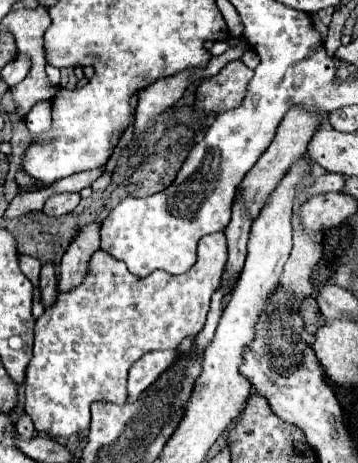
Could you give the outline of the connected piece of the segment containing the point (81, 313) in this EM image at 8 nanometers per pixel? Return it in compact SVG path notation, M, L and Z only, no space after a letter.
M223 232L201 238L197 264L181 274L165 274L163 270L153 272L149 278L133 276L123 262L117 262L105 252L93 254L89 260L89 274L81 286L71 292L59 294L55 306L47 308L35 322L35 348L27 368L25 380L25 412L31 416L35 430L47 432L49 436L69 438L83 434L89 428L89 408L93 402L127 402L127 372L143 354L155 350L173 350L185 338L195 338L209 312L211 296L219 288L221 274L227 262L227 242Z

